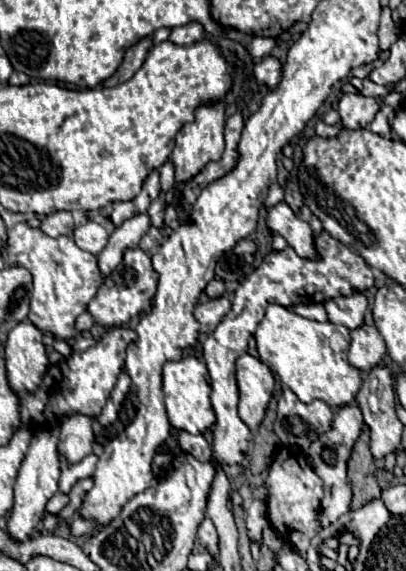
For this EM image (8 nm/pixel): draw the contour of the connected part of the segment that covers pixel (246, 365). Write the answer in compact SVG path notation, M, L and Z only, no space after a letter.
M247 353L237 359L237 385L239 417L251 431L255 431L265 419L265 411L275 385L273 373L263 361Z

